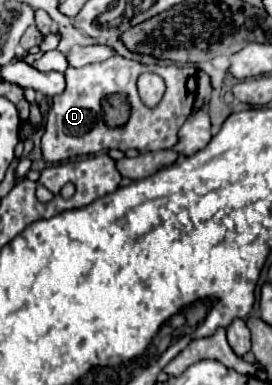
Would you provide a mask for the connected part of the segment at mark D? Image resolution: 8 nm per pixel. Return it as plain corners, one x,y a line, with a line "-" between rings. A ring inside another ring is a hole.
112,56
98,64
86,64
82,68
68,68
66,90
52,98
52,106
46,114
46,126
42,136
42,154
46,162
62,162
74,156
88,156
106,150
164,150
174,148
178,144
178,128
184,124
188,114
196,102
196,66
178,66
178,64
152,64
144,66
136,60
128,60
122,56
-
142,72
156,72
166,82
166,94
156,108
146,108
136,90
136,80
-
106,94
126,94
130,98
130,106
134,106
134,114
130,114
130,122
126,126
118,126
118,130
110,130
98,114
102,114
102,98

